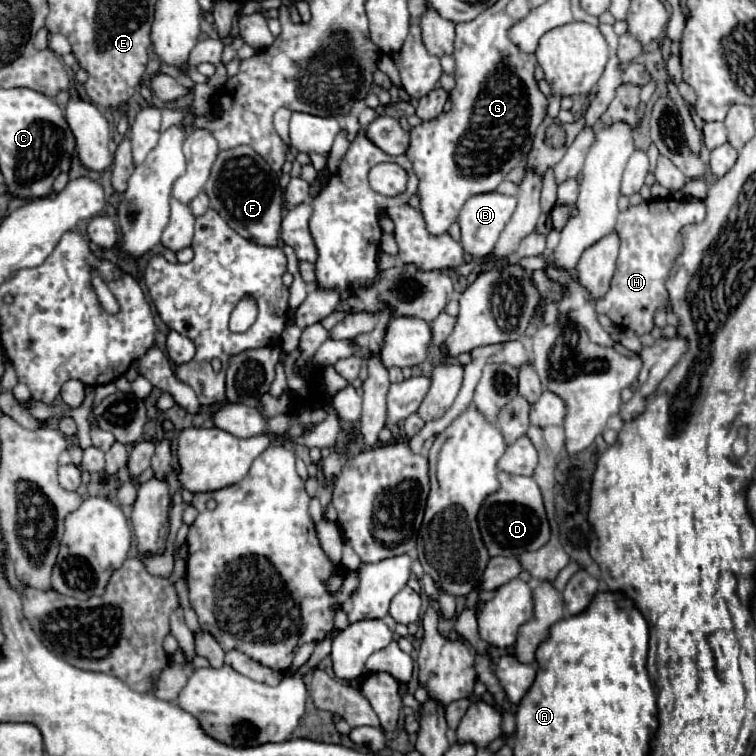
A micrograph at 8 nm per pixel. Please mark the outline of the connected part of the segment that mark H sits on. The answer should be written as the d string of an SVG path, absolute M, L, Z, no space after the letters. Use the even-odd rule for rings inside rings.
M665 198L665 200L649 200L641 202L637 206L629 206L625 212L619 212L617 218L617 232L621 238L621 250L617 258L617 270L611 280L609 292L597 300L595 310L597 314L605 314L613 320L615 326L619 328L629 328L633 332L647 334L653 328L653 314L659 308L667 308L667 290L665 290L665 278L667 272L671 270L671 264L675 256L681 252L679 244L679 230L685 224L697 224L705 218L705 208L703 202L689 202L689 200L675 200L675 198Z

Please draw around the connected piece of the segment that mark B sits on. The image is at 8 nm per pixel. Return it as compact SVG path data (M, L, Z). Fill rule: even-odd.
M485 192L485 194L475 194L471 196L461 214L459 214L459 226L461 226L461 244L467 256L475 256L475 258L483 258L489 252L493 252L495 242L499 240L499 234L503 232L503 228L507 226L513 210L517 206L517 198L513 196L503 196L499 192Z

